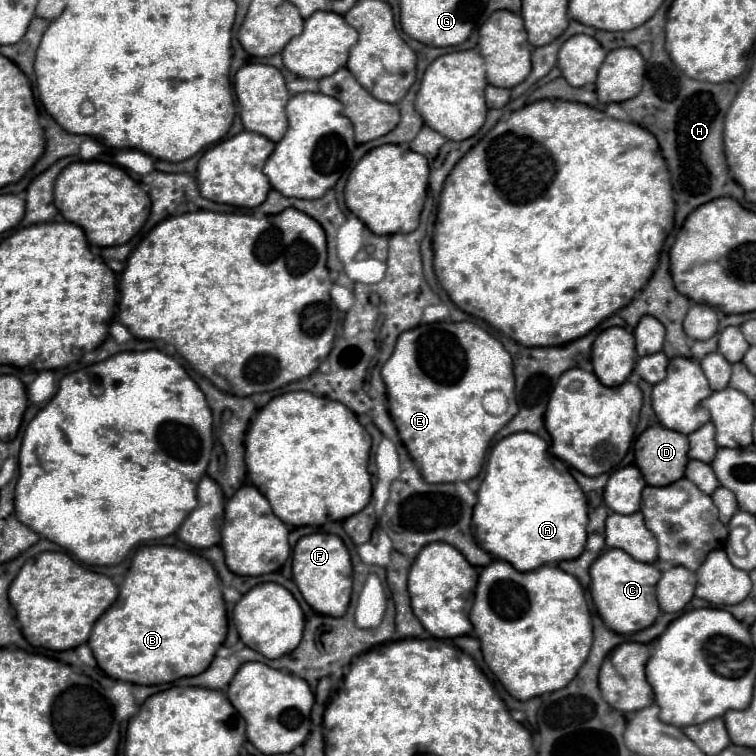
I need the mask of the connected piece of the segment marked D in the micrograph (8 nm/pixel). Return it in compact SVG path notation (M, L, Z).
M660 425L648 427L636 439L634 451L636 467L648 485L670 485L684 477L688 463L686 435Z

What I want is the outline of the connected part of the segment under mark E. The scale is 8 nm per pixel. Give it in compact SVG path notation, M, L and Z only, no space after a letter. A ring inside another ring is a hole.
M444 321L418 325L410 331L404 331L396 341L394 353L382 367L382 379L386 383L390 415L398 429L398 435L428 483L456 483L476 477L482 469L484 455L492 437L518 413L510 353L496 337L470 321ZM492 389L502 391L510 401L504 415L488 415L482 407L484 393Z

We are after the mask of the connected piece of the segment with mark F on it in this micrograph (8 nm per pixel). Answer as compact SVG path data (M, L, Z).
M312 533L302 537L292 553L292 575L300 593L314 611L330 617L346 613L352 589L352 563L348 549L338 535Z

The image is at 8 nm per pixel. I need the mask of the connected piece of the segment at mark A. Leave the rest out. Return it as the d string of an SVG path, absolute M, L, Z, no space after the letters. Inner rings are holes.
M512 433L500 439L488 457L486 475L478 489L478 503L474 505L472 531L478 545L492 557L508 561L518 571L532 571L542 565L558 563L564 559L576 559L586 545L586 497L568 467L548 451L542 437L534 433Z

